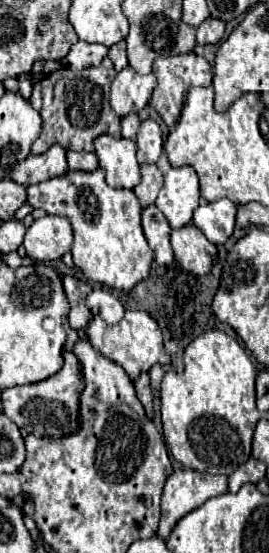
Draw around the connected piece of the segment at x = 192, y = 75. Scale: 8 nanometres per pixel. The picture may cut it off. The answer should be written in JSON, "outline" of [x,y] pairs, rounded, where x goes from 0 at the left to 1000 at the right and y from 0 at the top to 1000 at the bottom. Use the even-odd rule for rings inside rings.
{"outline":[[[717,94],[673,98],[673,101],[584,105],[569,116],[569,130],[584,137],[584,159],[569,163],[561,192],[591,203],[591,210],[606,213],[606,221],[621,228],[658,224],[658,206],[673,206],[673,192],[688,184],[688,163],[703,163],[717,156],[784,156],[784,145],[792,145],[784,116]]]}

